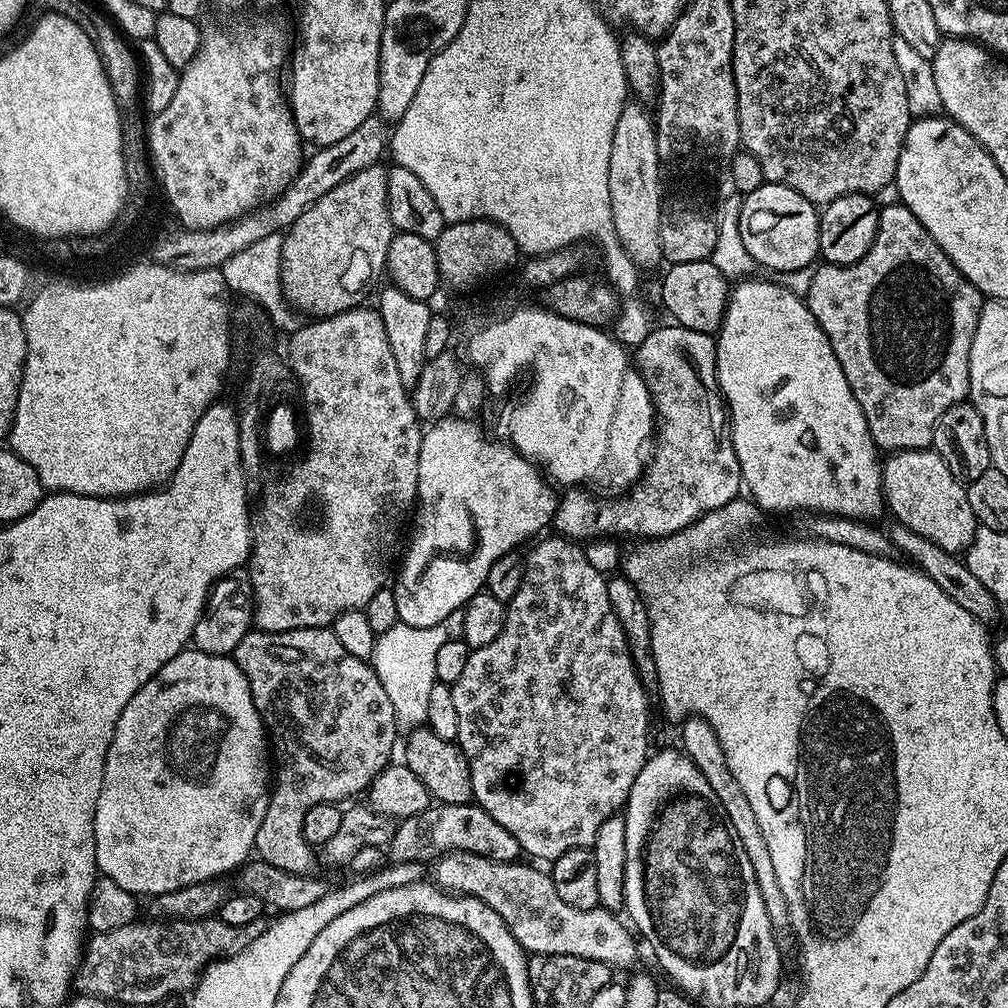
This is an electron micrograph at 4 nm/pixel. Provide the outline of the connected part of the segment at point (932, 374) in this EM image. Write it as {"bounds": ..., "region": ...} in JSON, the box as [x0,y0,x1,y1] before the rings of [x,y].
{"bounds":[806,203,982,454],"region":[[[902,203],[879,209],[879,228],[876,237],[869,252],[860,261],[846,266],[825,263],[821,267],[815,269],[816,274],[806,303],[818,326],[822,326],[826,338],[830,338],[830,346],[834,346],[834,354],[838,354],[838,362],[842,362],[842,374],[846,374],[846,382],[850,382],[850,390],[854,398],[858,398],[862,414],[866,414],[866,426],[874,438],[877,449],[888,454],[919,448],[931,449],[938,418],[942,418],[942,414],[946,414],[950,406],[961,403],[968,396],[970,346],[974,342],[974,330],[978,326],[982,293],[957,270],[954,262],[950,262],[950,258],[940,249],[938,242],[934,242],[932,235],[922,226],[922,222],[918,222],[918,218],[914,218],[914,214],[910,214],[910,210]]]}

